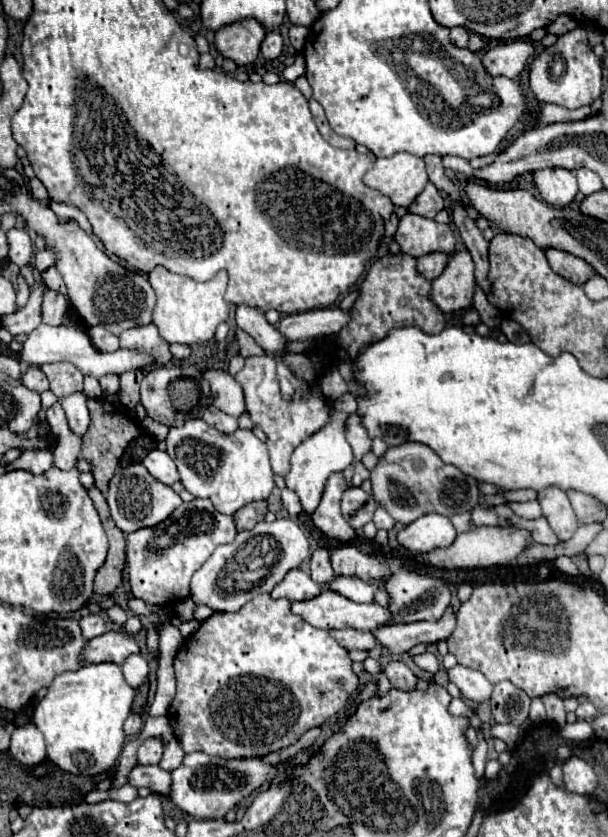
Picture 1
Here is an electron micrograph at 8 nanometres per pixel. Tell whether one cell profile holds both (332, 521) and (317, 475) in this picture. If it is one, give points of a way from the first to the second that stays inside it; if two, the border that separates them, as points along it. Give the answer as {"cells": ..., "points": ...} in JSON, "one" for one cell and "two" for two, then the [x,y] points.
{"cells":"two","points":[[311,515],[321,502],[325,483],[328,481],[329,475],[334,472],[343,472]]}

